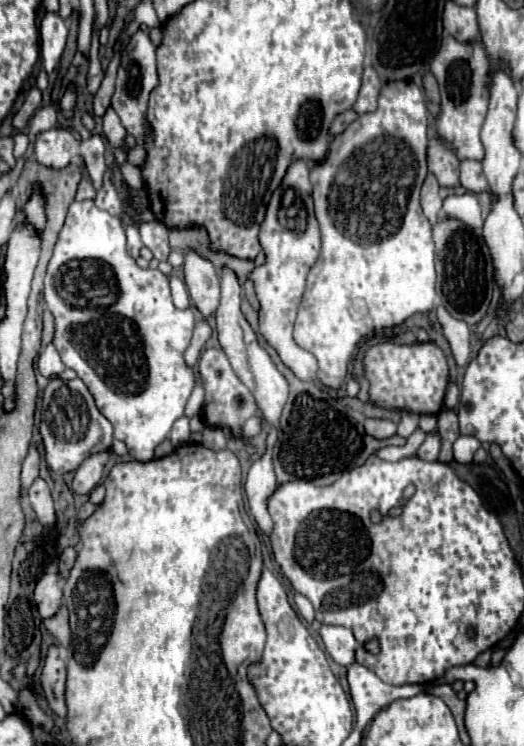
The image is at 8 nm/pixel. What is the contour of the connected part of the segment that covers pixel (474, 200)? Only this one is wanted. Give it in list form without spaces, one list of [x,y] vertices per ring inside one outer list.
[[[470,192],[459,196],[449,196],[443,200],[443,214],[447,218],[457,218],[457,220],[469,224],[471,228],[483,226],[478,196]]]

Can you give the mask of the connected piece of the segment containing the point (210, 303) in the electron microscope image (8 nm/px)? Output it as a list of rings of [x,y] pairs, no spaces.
[[[189,250],[185,252],[183,268],[191,304],[203,318],[209,318],[219,308],[219,274],[215,266]]]

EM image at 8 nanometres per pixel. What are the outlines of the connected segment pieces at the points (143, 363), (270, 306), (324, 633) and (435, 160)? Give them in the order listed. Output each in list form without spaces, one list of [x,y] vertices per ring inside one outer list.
[[[83,200],[83,202],[73,202],[69,212],[67,212],[67,220],[65,226],[59,234],[59,240],[55,244],[55,252],[49,260],[47,266],[47,274],[45,274],[45,304],[51,310],[51,314],[55,316],[55,338],[53,344],[57,348],[57,352],[61,354],[61,360],[67,368],[73,368],[77,372],[77,376],[85,382],[85,386],[89,388],[91,396],[95,398],[95,404],[99,408],[99,412],[103,412],[103,416],[107,416],[107,420],[113,426],[113,436],[121,442],[125,442],[129,456],[139,460],[139,462],[147,462],[153,458],[153,450],[157,444],[161,444],[167,436],[169,430],[173,426],[173,422],[183,416],[183,408],[189,400],[189,394],[195,386],[195,374],[191,368],[185,366],[183,360],[183,352],[187,350],[189,342],[191,342],[191,334],[195,328],[195,314],[191,308],[185,310],[177,310],[173,306],[171,300],[171,292],[169,292],[169,278],[165,274],[161,274],[159,270],[143,270],[135,264],[135,258],[127,252],[127,242],[125,242],[125,228],[123,222],[117,220],[115,216],[111,216],[105,210],[99,210],[93,200]]]
[[[297,160],[289,166],[281,186],[273,192],[273,198],[267,206],[265,222],[261,224],[259,242],[267,256],[263,266],[257,266],[251,274],[255,282],[255,292],[261,304],[259,310],[259,332],[265,340],[277,350],[283,364],[287,364],[301,380],[317,378],[317,360],[311,352],[297,346],[293,340],[293,322],[297,306],[305,290],[305,278],[319,256],[319,226],[311,202],[311,182],[309,168],[303,160]]]
[[[321,626],[319,636],[325,644],[325,652],[341,666],[349,666],[355,662],[357,642],[353,632],[343,626]]]
[[[441,138],[427,142],[427,162],[429,172],[435,174],[441,186],[459,186],[459,160]]]

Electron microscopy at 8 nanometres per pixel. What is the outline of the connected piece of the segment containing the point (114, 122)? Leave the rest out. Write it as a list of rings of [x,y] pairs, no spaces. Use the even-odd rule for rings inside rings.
[[[109,106],[107,112],[103,114],[103,130],[105,130],[105,136],[107,136],[109,144],[111,144],[111,150],[113,150],[115,158],[117,158],[117,162],[123,164],[125,158],[127,158],[127,152],[123,150],[123,138],[127,136],[127,132],[125,132],[125,128],[121,126],[119,116],[115,114],[115,110],[113,110],[111,106]]]

